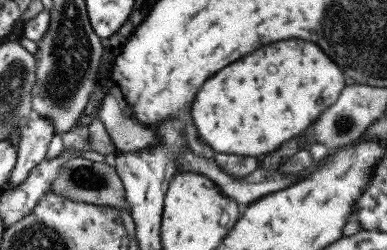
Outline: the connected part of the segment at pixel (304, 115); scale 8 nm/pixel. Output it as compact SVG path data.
M302 39L278 41L274 45L258 47L246 57L230 63L212 75L196 93L190 107L190 119L202 141L216 153L259 158L280 148L288 139L301 134L318 115L328 109L347 82L342 71L316 47Z

